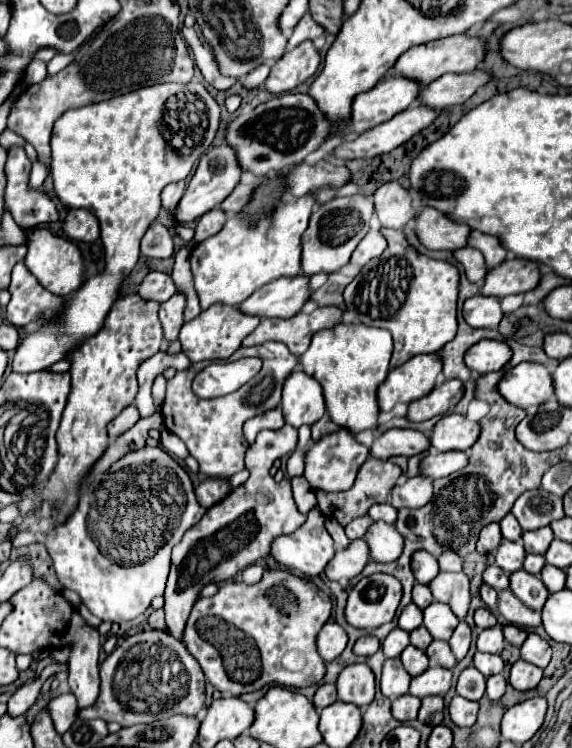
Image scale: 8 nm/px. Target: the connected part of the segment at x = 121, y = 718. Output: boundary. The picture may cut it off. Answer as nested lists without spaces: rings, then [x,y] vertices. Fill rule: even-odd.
[[[139,630],[127,636],[103,662],[101,662],[101,690],[91,708],[79,710],[79,718],[101,718],[121,726],[141,722],[165,720],[173,714],[197,716],[205,704],[205,676],[199,662],[187,648],[161,630]]]

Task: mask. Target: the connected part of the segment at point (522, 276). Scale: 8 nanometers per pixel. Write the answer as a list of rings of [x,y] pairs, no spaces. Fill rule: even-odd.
[[[513,258],[489,270],[481,294],[505,298],[509,294],[521,294],[533,290],[539,284],[539,280],[541,272],[537,262],[525,258]]]

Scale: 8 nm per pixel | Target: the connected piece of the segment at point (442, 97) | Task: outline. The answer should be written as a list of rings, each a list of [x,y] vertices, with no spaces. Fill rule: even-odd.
[[[473,70],[469,74],[445,74],[427,84],[427,88],[421,90],[417,102],[423,102],[431,108],[463,104],[475,94],[477,88],[485,86],[491,78],[493,74],[489,70]]]

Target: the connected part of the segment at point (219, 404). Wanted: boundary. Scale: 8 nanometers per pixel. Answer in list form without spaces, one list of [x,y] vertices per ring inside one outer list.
[[[263,342],[259,346],[251,348],[239,348],[235,354],[229,356],[229,360],[239,360],[245,356],[257,356],[263,360],[263,368],[257,376],[251,378],[245,386],[241,386],[237,392],[227,394],[223,398],[213,398],[213,400],[199,400],[195,398],[191,390],[191,380],[205,368],[209,366],[207,362],[197,362],[191,364],[187,370],[177,372],[171,380],[167,380],[167,396],[161,408],[163,424],[169,432],[177,434],[189,454],[199,462],[199,472],[209,476],[209,478],[231,478],[235,472],[243,470],[243,456],[249,448],[245,436],[243,436],[243,424],[257,416],[261,408],[275,408],[281,402],[281,390],[287,374],[291,374],[297,366],[297,356],[293,356],[285,344],[281,342]]]

